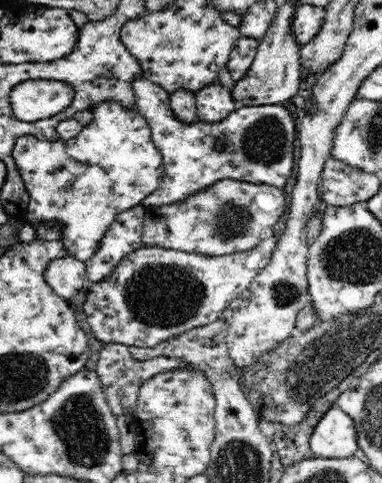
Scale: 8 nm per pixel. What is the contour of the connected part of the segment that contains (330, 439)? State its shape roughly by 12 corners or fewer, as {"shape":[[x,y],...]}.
{"shape":[[331,405],[310,435],[313,457],[353,456],[353,419]]}

